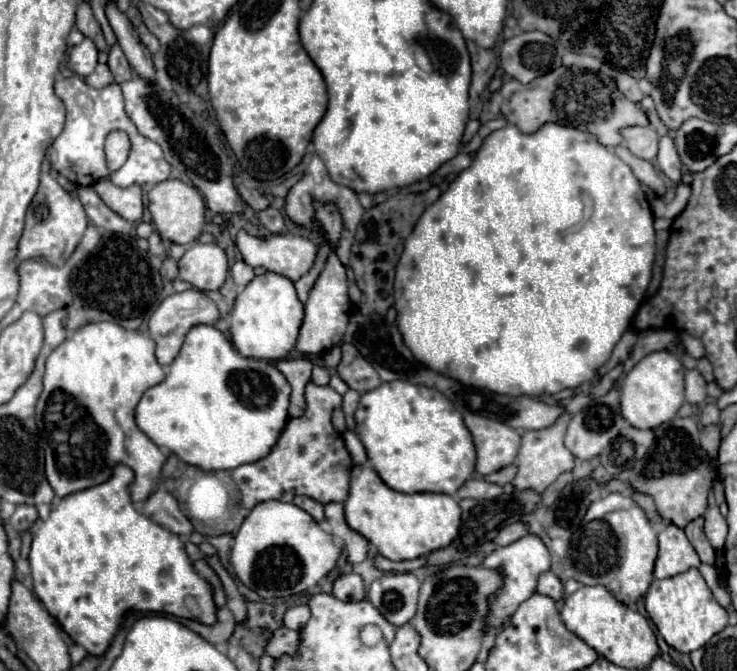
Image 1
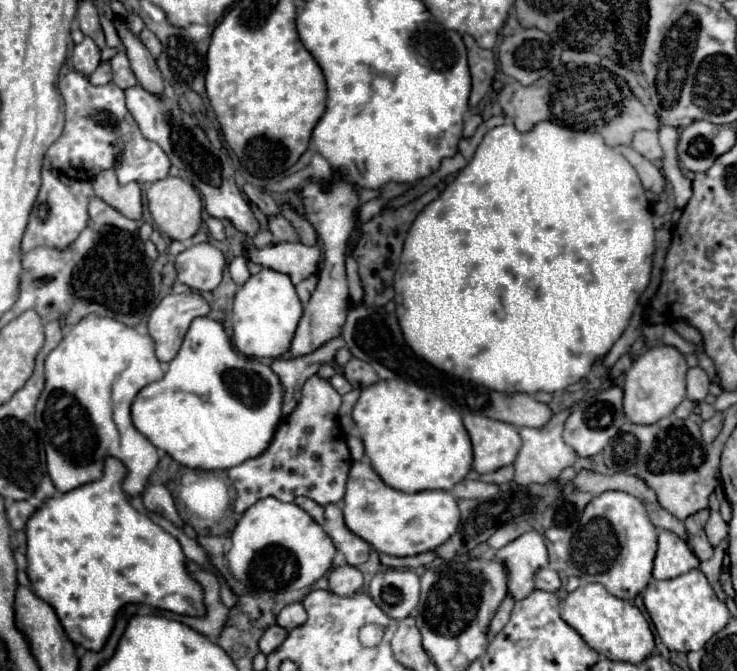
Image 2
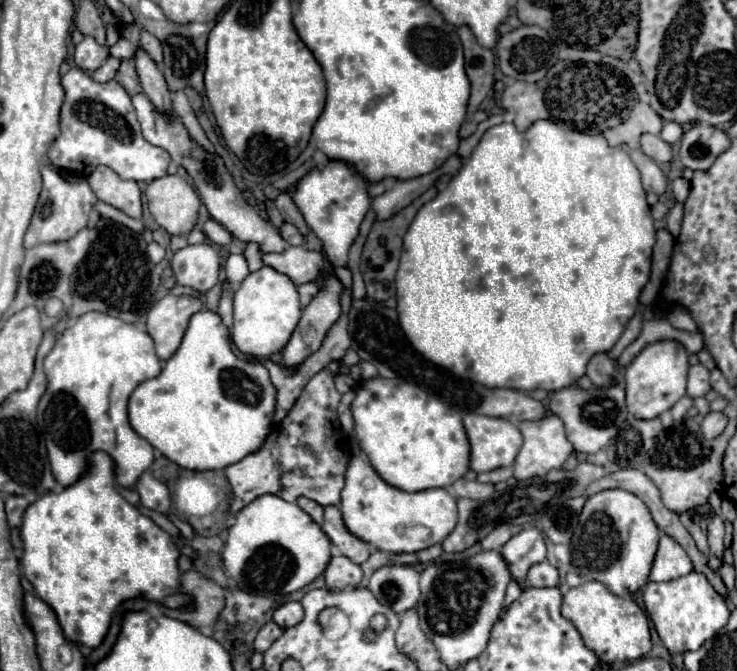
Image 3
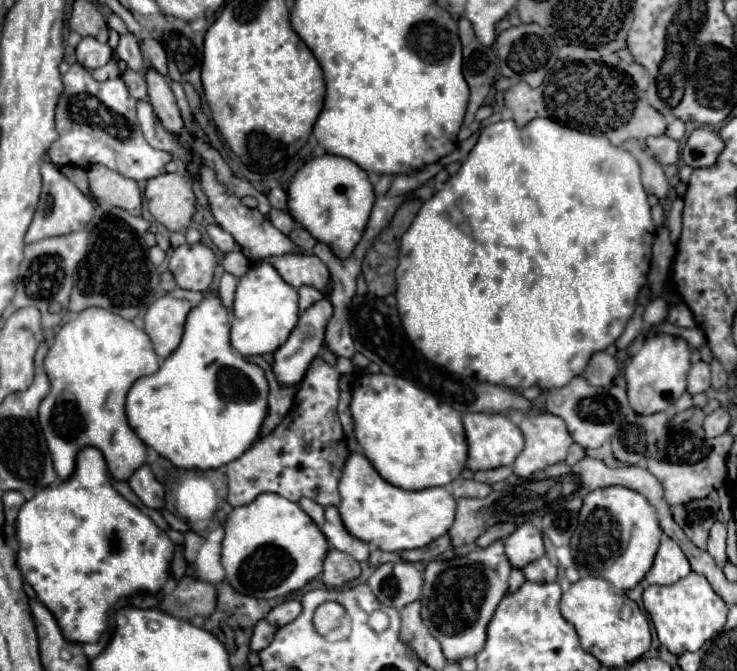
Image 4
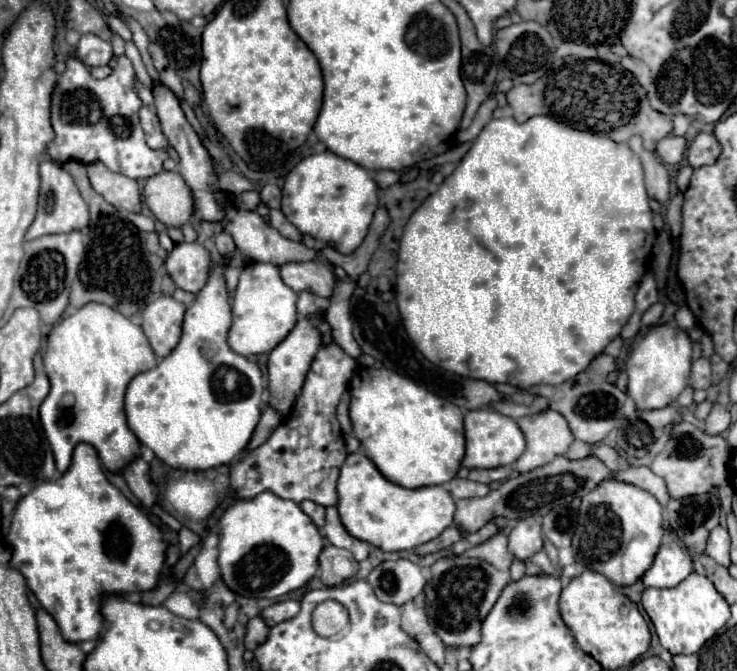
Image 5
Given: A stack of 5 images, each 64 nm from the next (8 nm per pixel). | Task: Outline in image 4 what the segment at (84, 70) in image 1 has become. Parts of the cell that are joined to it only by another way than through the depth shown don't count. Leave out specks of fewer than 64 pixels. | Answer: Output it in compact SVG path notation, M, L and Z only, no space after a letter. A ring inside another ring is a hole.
M82 38L82 42L76 46L76 60L86 70L94 70L104 66L112 56L112 48L108 44L100 44L96 38Z

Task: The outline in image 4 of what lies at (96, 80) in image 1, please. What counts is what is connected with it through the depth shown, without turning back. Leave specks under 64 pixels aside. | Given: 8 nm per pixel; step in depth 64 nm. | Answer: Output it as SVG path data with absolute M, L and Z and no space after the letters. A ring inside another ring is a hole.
M112 58L106 66L102 66L102 68L96 68L96 70L92 70L90 74L96 78L96 80L110 80L110 78L116 78L118 76L118 58Z

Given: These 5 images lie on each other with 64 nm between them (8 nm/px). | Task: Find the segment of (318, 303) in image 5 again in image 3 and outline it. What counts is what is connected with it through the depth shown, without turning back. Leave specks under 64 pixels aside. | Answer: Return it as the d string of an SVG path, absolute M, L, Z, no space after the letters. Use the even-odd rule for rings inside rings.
M316 282L300 284L300 286L298 286L298 294L300 294L302 306L306 306L306 304L312 300L312 296L316 296L316 292L318 292L318 284L316 284Z

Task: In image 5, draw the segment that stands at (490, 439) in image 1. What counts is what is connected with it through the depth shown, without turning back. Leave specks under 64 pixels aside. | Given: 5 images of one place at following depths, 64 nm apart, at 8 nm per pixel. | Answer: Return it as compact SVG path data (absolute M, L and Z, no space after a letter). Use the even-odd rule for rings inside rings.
M470 410L464 416L464 430L466 430L466 456L462 466L466 468L498 468L506 464L514 464L524 452L524 434L520 432L518 424L496 412L496 410Z

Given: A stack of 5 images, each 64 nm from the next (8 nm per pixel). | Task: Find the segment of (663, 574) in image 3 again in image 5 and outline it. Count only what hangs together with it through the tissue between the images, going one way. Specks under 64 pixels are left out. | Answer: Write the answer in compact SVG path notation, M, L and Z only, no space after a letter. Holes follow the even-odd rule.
M664 540L654 558L654 564L642 576L642 582L644 586L654 588L674 588L692 570L692 556L684 548L680 548L676 540Z

